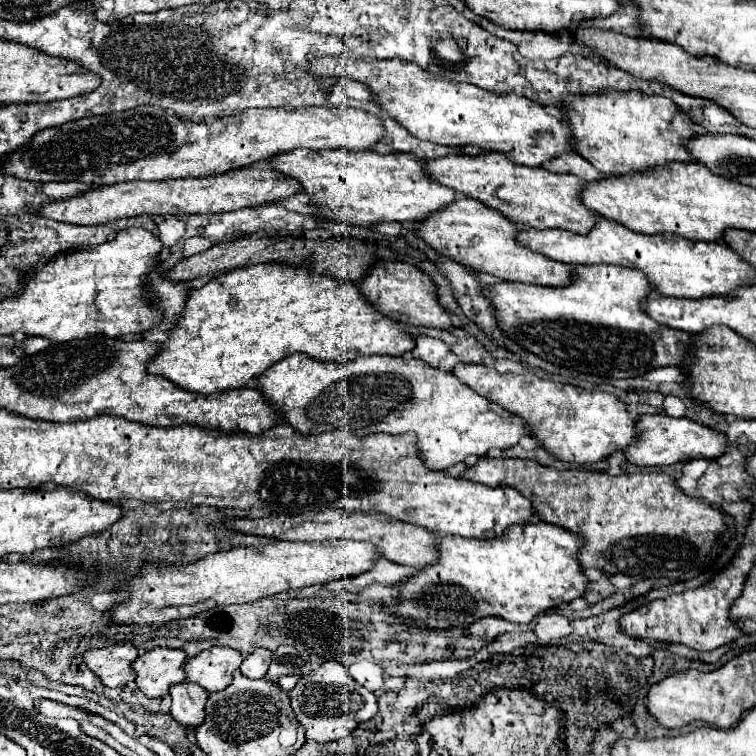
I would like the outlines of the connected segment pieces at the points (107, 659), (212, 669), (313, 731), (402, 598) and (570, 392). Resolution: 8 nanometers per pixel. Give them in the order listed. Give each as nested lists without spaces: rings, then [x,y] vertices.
[[[130,642],[112,644],[108,648],[94,648],[84,654],[86,666],[102,680],[104,686],[116,688],[132,682],[136,678],[132,662],[136,658],[136,648]]]
[[[212,646],[186,662],[186,678],[208,692],[224,690],[232,682],[232,674],[240,668],[242,660],[244,658],[238,650]]]
[[[336,660],[324,662],[316,672],[302,676],[302,680],[288,692],[288,696],[298,722],[306,728],[306,738],[320,744],[348,736],[360,722],[374,718],[378,712],[376,696],[360,686]]]
[[[526,522],[510,526],[502,536],[490,540],[468,540],[460,536],[440,536],[436,542],[438,548],[438,562],[418,570],[406,582],[398,584],[400,594],[398,602],[390,606],[390,614],[398,618],[400,624],[406,626],[424,626],[432,630],[446,630],[446,628],[468,628],[472,622],[496,616],[508,622],[528,624],[538,614],[568,604],[570,600],[584,594],[588,580],[582,574],[578,562],[578,548],[582,546],[582,538],[560,526],[548,522]]]
[[[462,362],[450,372],[480,396],[520,416],[530,434],[556,460],[576,464],[598,462],[616,450],[624,450],[636,436],[634,420],[628,418],[626,404],[614,394],[586,392],[570,384],[536,378],[534,374],[500,374],[494,368]]]

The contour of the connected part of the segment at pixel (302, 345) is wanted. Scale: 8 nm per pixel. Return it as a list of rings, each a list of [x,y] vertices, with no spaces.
[[[256,264],[224,272],[202,288],[192,290],[176,326],[170,330],[170,338],[160,344],[158,356],[146,364],[146,370],[168,378],[188,392],[214,394],[230,388],[244,388],[252,378],[258,378],[258,374],[292,354],[306,354],[318,362],[352,362],[370,354],[402,356],[414,348],[414,338],[408,336],[402,324],[380,314],[370,302],[366,302],[356,290],[356,284],[310,274],[310,270],[304,268],[304,264]]]

